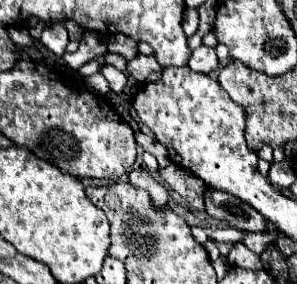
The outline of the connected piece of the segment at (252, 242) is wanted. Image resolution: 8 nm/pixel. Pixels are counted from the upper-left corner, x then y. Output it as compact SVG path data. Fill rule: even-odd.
M271 231L271 235L265 235L265 233L249 233L247 237L243 237L243 245L249 249L249 251L253 251L253 253L257 253L257 255L261 255L263 253L263 249L265 249L265 243L269 243L271 239L277 239L277 231Z

